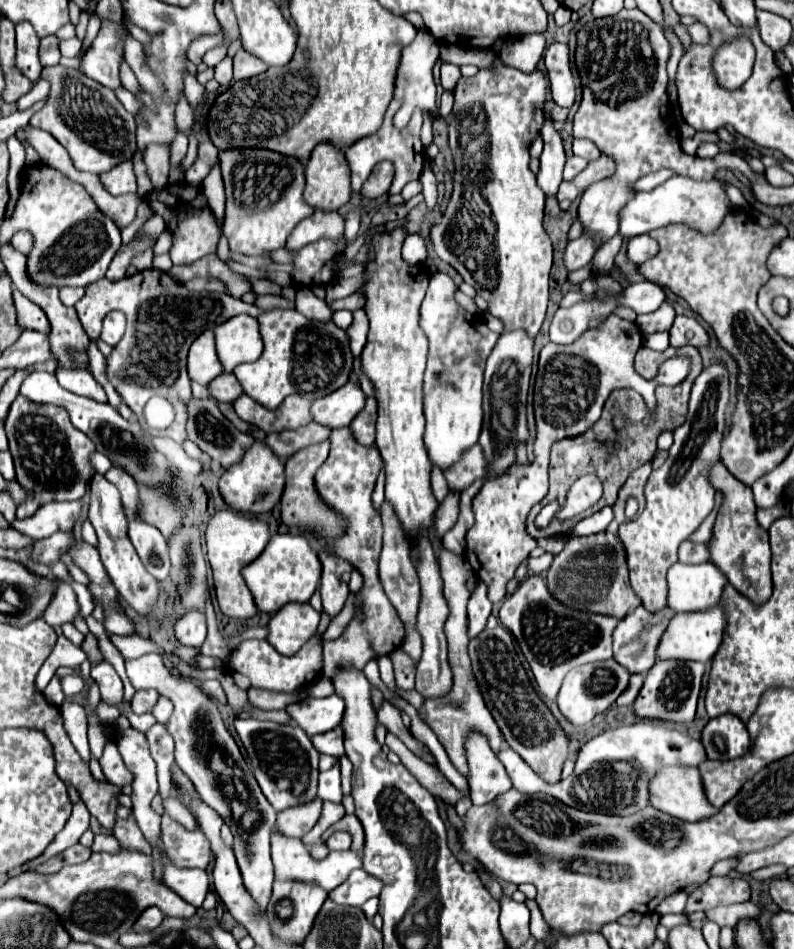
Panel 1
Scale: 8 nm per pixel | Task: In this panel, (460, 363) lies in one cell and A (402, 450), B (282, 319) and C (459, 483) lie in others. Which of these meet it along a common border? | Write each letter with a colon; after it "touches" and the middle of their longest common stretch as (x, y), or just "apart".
A: touches (424, 371)
B: apart
C: touches (459, 456)

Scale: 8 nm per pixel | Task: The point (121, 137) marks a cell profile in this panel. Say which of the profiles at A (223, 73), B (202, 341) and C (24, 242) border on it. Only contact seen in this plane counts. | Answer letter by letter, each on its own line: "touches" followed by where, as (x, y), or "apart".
A: apart
B: apart
C: apart

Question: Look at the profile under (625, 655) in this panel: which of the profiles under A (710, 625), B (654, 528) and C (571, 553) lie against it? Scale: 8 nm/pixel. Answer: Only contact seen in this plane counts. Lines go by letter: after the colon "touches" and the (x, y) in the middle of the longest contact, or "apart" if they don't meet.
A: touches (661, 637)
B: touches (651, 612)
C: touches (630, 613)

